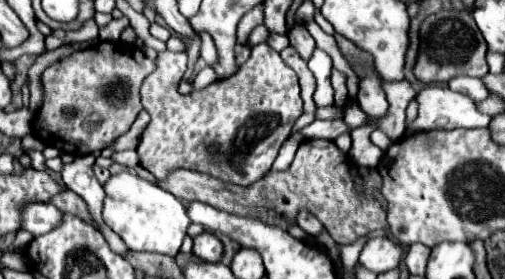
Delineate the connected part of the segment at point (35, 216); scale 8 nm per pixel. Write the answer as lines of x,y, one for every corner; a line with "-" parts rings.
50,202
22,204
20,216
22,216
22,230
28,230
34,236
46,234
62,222
62,212

